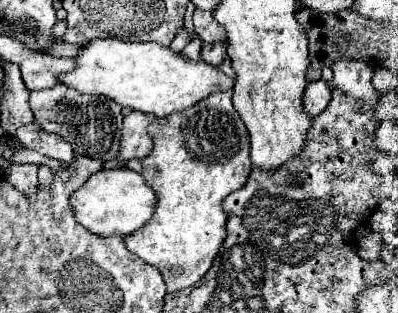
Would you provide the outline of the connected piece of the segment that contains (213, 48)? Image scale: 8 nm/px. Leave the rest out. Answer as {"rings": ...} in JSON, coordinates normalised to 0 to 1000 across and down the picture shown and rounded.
{"rings":[[[515,137],[505,157],[505,188],[530,208],[555,208],[570,182],[570,137]]]}

